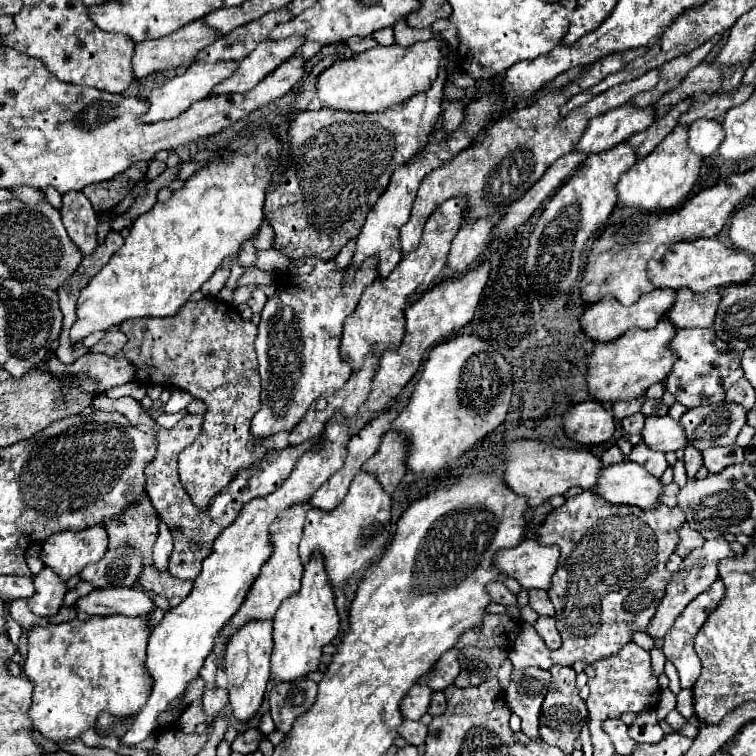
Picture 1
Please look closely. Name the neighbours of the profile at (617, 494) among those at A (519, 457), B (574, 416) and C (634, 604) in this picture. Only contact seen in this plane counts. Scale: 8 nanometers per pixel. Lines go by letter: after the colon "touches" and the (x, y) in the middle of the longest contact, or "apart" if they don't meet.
A: touches (599, 478)
B: apart
C: touches (624, 504)

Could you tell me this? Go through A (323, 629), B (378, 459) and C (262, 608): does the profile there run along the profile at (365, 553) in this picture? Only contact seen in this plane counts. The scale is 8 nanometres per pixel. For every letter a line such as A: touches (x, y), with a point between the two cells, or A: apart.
A: touches (324, 568)
B: touches (377, 481)
C: touches (300, 538)

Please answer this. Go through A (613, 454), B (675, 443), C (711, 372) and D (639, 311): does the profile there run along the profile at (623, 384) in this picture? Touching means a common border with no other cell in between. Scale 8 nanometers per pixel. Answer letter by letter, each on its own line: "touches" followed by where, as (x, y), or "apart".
A: apart
B: apart
C: touches (674, 352)
D: touches (630, 329)

